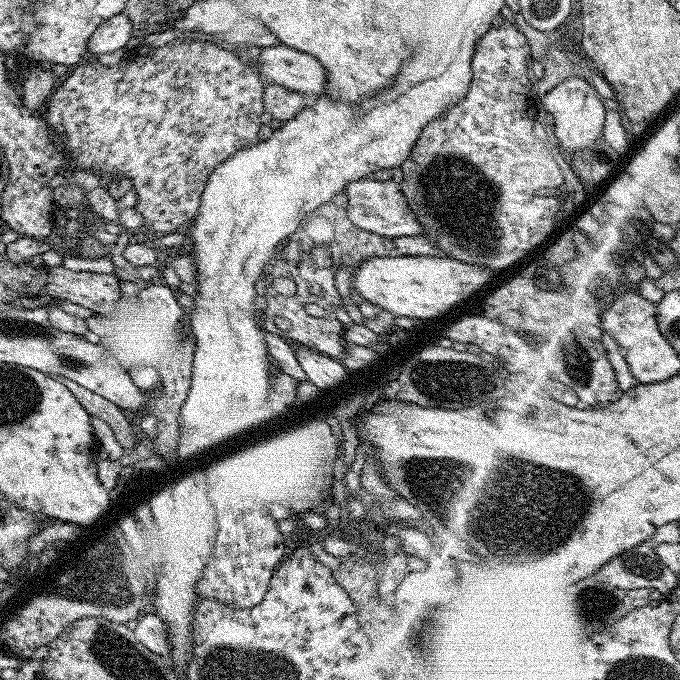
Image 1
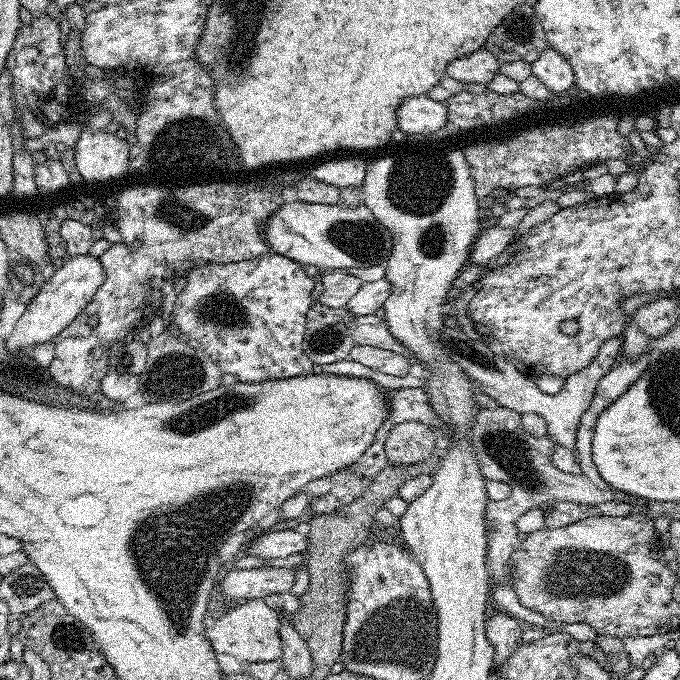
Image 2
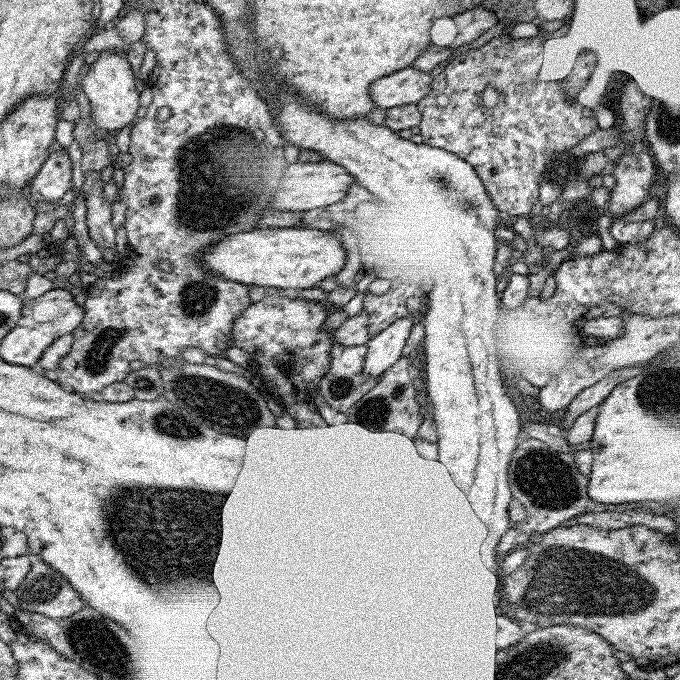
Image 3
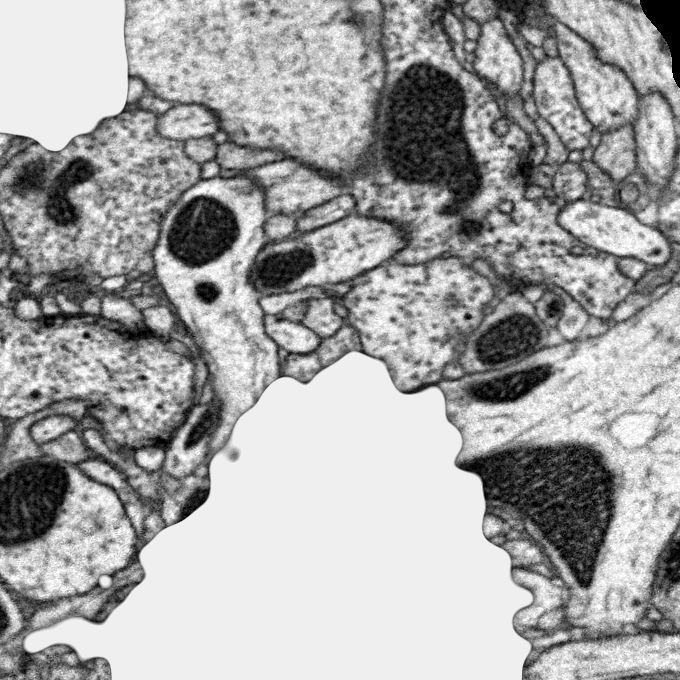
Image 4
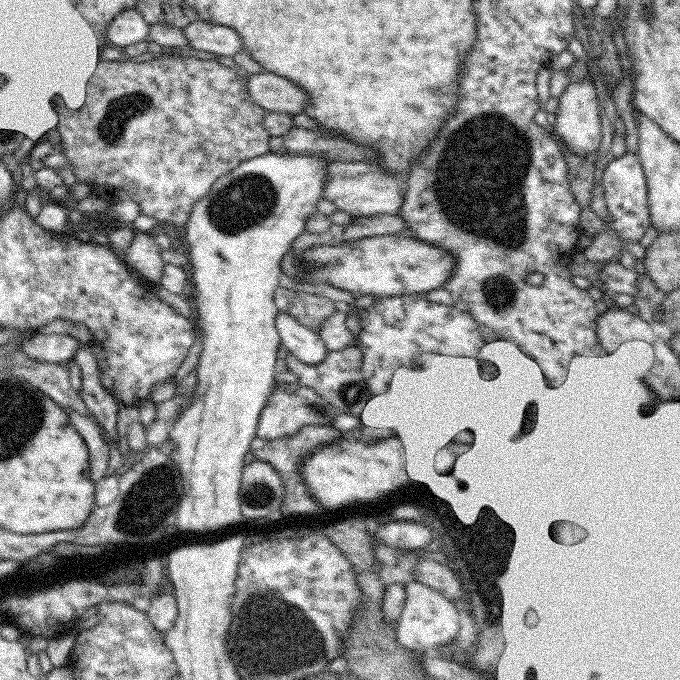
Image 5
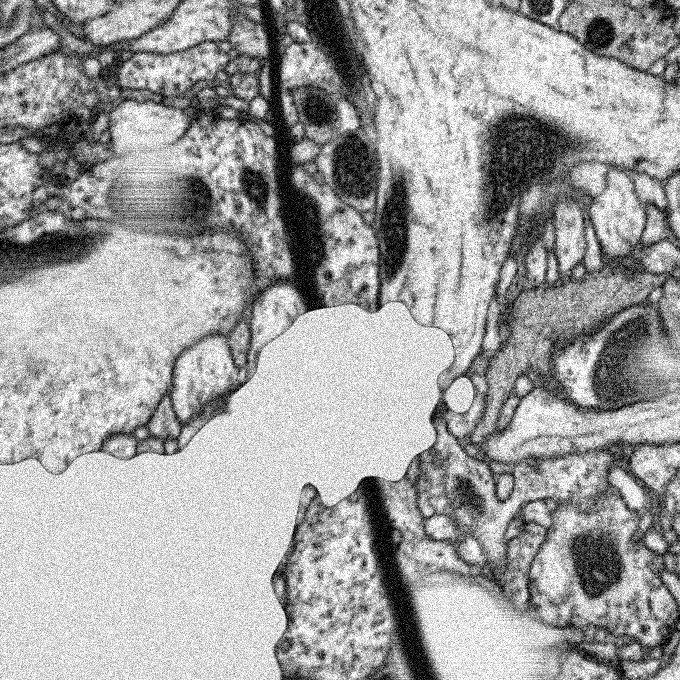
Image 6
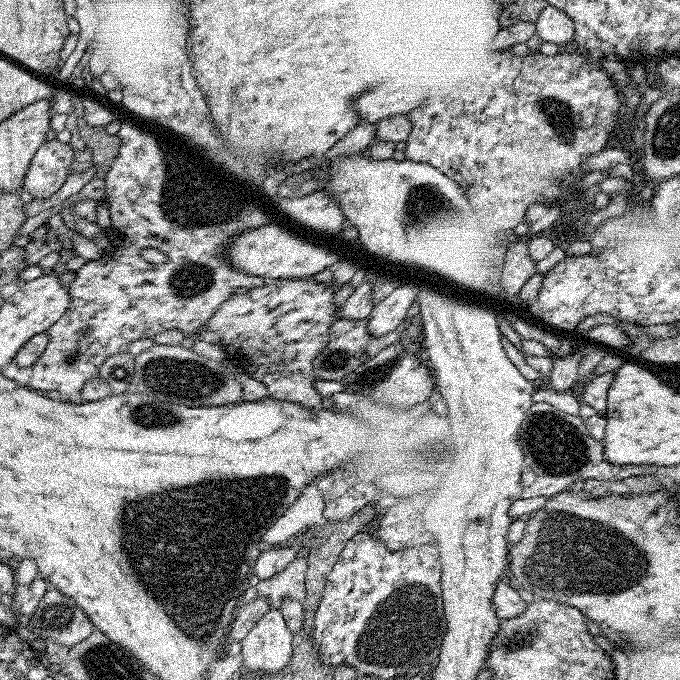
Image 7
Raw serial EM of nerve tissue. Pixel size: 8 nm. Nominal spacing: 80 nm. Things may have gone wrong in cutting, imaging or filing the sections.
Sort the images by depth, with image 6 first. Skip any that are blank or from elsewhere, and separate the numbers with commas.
6, 2, 4, 5, 7, 3, 1

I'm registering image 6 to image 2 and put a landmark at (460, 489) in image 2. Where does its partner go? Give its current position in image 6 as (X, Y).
(506, 452)

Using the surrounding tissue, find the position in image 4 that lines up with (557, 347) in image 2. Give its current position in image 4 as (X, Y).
(139, 427)

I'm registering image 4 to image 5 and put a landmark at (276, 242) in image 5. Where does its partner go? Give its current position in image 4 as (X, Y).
(242, 257)

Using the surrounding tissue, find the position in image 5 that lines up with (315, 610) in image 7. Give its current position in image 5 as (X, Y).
(369, 594)

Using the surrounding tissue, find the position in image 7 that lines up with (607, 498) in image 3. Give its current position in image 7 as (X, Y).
(619, 459)

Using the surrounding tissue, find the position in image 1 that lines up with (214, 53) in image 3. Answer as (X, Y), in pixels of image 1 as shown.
(478, 78)

